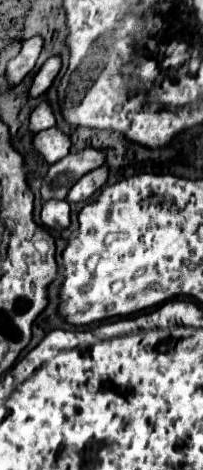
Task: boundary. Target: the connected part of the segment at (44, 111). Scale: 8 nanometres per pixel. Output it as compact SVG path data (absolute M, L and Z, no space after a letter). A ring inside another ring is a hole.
M42 100L34 112L30 114L30 128L34 132L40 132L40 130L46 130L46 128L52 128L56 124L56 118L54 118L54 112L48 104L48 100Z

